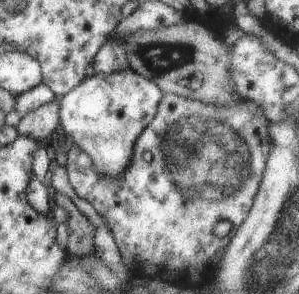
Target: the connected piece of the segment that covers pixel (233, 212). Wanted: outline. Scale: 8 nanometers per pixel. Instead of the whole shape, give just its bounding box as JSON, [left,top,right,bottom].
[64,93,270,277]

